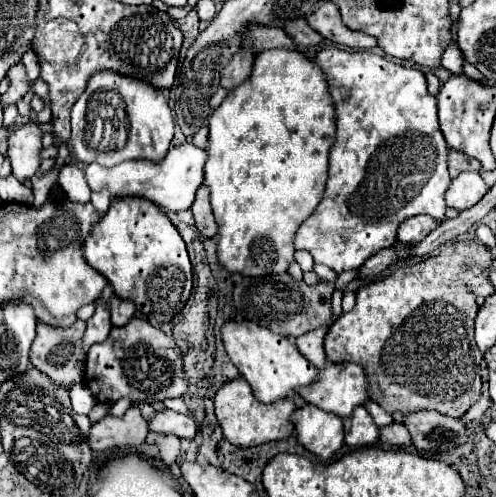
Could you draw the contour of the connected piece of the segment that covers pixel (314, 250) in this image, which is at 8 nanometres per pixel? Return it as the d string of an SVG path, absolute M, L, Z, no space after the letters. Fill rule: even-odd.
M325 47L317 53L317 57L313 59L323 75L327 77L329 83L329 93L335 105L335 115L337 115L337 131L335 131L335 143L329 149L329 177L327 177L327 187L325 187L325 195L321 199L321 203L317 205L317 209L313 211L311 217L307 217L297 235L295 235L295 249L305 249L313 255L315 263L323 263L327 267L331 267L335 273L343 273L343 271L351 271L357 269L359 265L363 265L363 261L367 257L371 257L371 253L377 253L379 249L393 245L397 241L397 229L399 225L417 213L427 213L431 215L435 221L445 221L445 199L443 193L447 191L447 185L451 183L451 177L447 173L447 143L443 141L443 135L439 133L439 123L437 123L437 101L435 97L427 91L427 83L425 83L425 75L415 69L415 67L405 67L399 65L387 57L375 55L375 53L365 53L365 51L343 51L343 49L333 49L333 47Z

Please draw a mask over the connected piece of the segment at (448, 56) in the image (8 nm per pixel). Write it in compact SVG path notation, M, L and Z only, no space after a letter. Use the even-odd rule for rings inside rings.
M451 39L449 47L443 53L443 67L447 71L451 71L453 75L461 75L463 73L463 63L465 63L465 59L463 59L461 51L457 49L457 43Z

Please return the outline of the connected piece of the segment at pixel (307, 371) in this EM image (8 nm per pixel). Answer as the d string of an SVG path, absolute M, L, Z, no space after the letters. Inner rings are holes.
M229 321L221 329L221 337L233 365L247 379L247 383L253 389L253 395L265 405L293 397L297 389L313 385L319 379L319 369L299 353L299 349L291 339L271 333L261 325L249 321L241 321L241 323Z

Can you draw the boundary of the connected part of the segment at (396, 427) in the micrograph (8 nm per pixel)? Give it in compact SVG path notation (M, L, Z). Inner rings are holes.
M391 423L387 429L381 429L381 443L385 443L387 447L393 447L393 449L413 447L407 427L399 425L399 423Z

